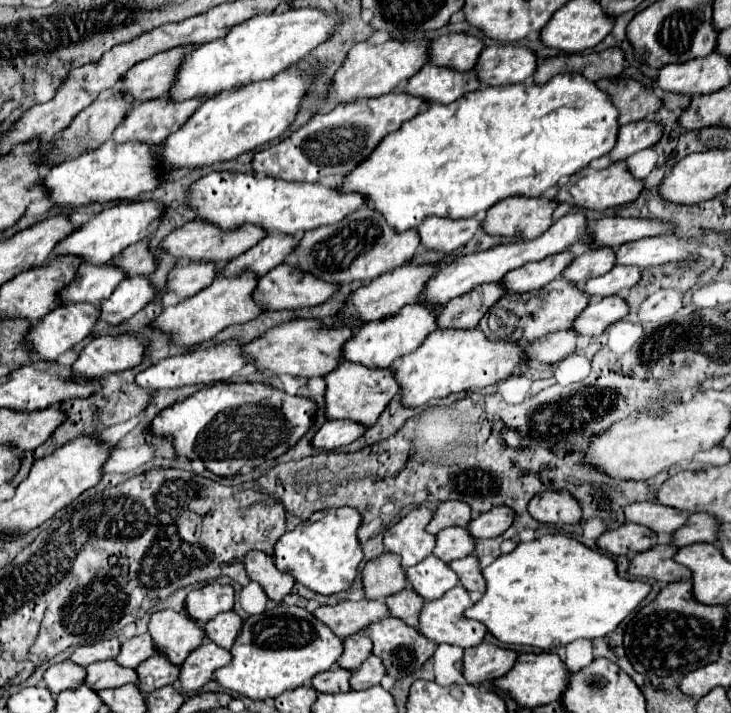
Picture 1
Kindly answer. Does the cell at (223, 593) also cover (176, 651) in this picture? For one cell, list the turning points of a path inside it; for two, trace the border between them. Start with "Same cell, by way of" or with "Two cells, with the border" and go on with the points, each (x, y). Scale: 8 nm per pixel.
Two cells, with the border (185, 609), (185, 611), (188, 612), (188, 614), (190, 615), (190, 618), (197, 620), (199, 623), (201, 623), (201, 625), (203, 625)

